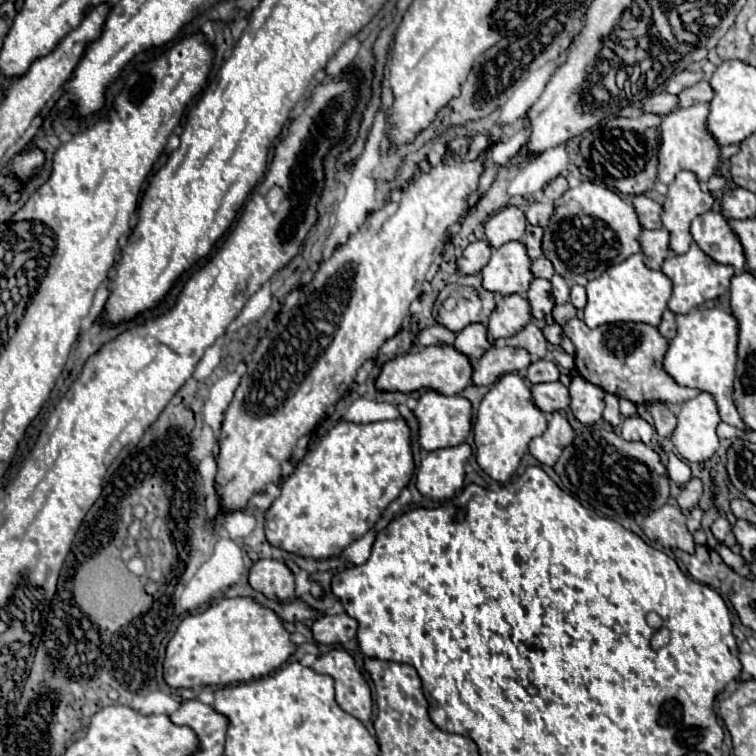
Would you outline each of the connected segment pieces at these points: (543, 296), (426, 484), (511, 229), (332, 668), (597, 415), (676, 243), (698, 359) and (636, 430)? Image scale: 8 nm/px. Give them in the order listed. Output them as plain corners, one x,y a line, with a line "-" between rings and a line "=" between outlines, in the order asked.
534,278
534,282
530,284
530,290
526,292
526,298
532,306
532,316
536,320
548,316
556,304
550,294
550,282
544,278
=
462,442
454,448
440,448
428,452
416,474
416,486
432,500
450,498
464,488
464,464
472,456
470,444
=
506,206
500,210
496,216
492,216
484,228
486,228
486,238
490,240
490,246
498,248
510,240
522,240
526,234
526,216
522,208
518,206
=
332,650
318,656
312,670
318,674
328,674
336,684
338,706
352,714
354,718
366,722
372,716
372,692
356,668
354,658
346,650
=
574,376
570,384
570,396
570,410
582,424
596,424
602,420
606,392
600,386
586,382
582,376
=
682,170
670,184
666,200
662,204
662,224
670,232
670,248
676,254
684,254
690,248
690,222
696,216
708,212
712,204
712,194
700,190
700,182
690,170
=
722,308
712,310
690,310
688,314
678,314
678,334
670,340
668,352
664,356
664,370
682,386
712,392
718,402
720,416
726,424
746,430
736,406
734,406
734,370
736,370
736,346
738,346
738,320
732,312
=
630,416
622,422
622,428
620,428
620,436
624,440
640,440
644,444
650,444
652,440
652,434
654,434
654,428
640,416

